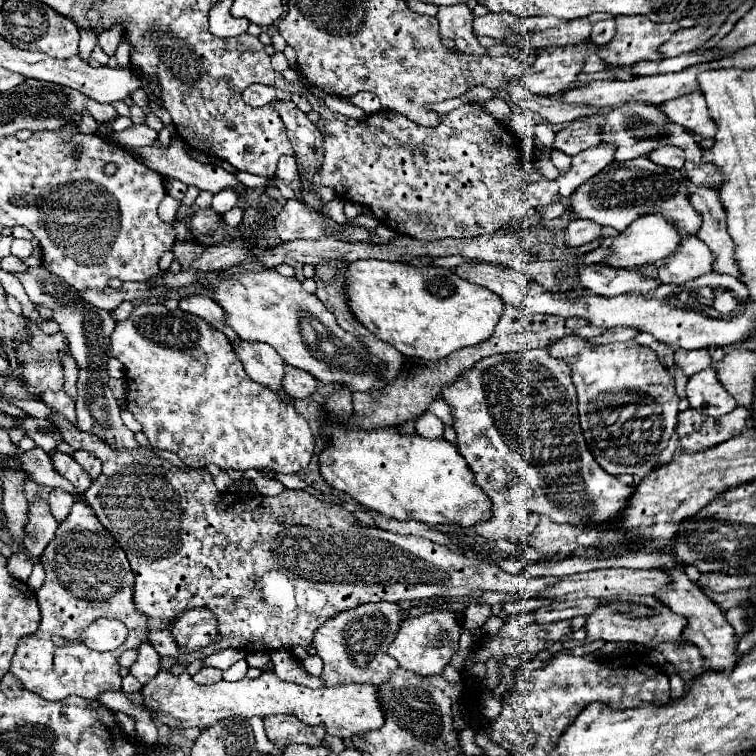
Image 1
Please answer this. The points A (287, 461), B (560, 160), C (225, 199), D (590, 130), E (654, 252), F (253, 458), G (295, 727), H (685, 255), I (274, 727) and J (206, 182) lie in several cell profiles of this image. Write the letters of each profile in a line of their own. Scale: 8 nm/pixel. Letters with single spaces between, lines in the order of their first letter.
A F
B
C
D
E
G I
H
J

